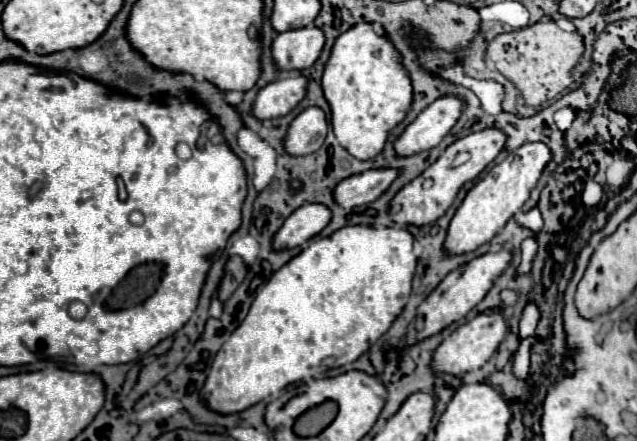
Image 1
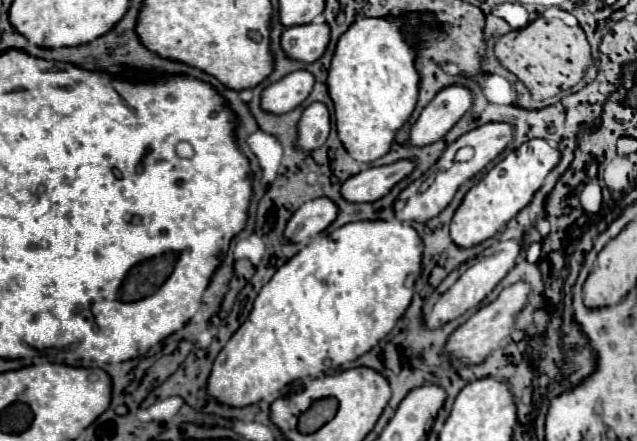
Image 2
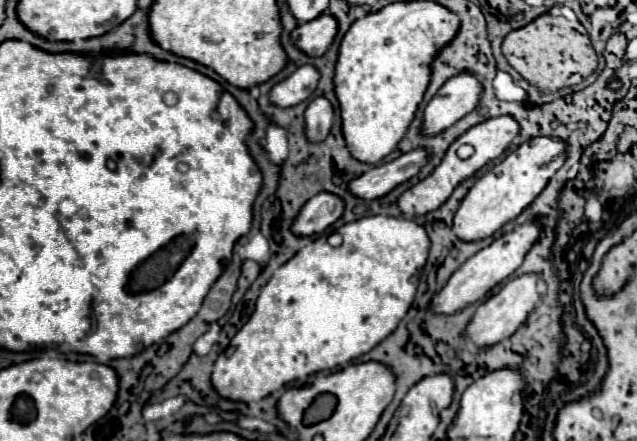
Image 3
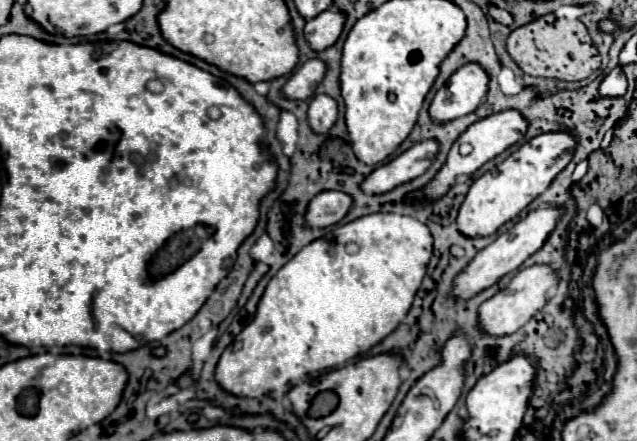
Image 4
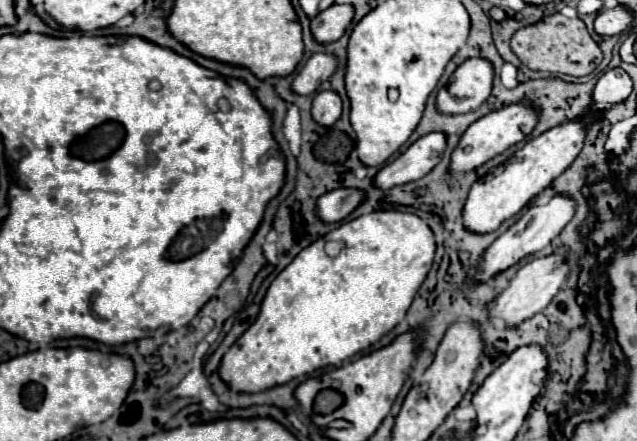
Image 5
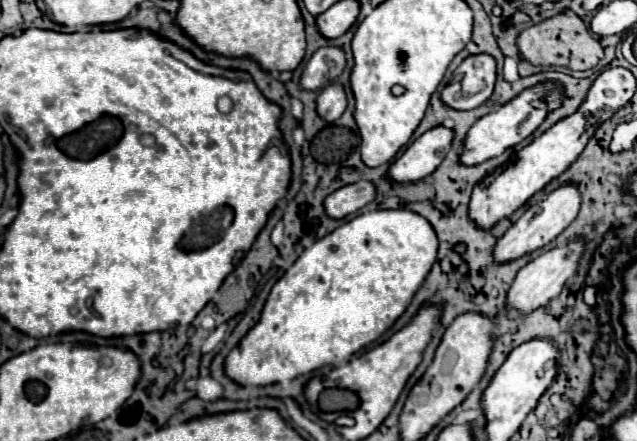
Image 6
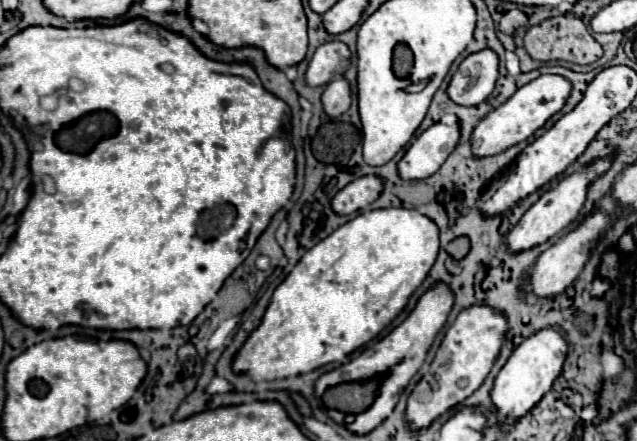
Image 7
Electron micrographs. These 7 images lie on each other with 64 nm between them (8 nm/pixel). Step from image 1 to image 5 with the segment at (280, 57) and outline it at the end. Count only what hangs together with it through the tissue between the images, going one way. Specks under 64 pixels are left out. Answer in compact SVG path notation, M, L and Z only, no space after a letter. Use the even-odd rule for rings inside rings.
M332 4L328 10L312 18L312 34L318 42L336 42L354 18L352 4Z

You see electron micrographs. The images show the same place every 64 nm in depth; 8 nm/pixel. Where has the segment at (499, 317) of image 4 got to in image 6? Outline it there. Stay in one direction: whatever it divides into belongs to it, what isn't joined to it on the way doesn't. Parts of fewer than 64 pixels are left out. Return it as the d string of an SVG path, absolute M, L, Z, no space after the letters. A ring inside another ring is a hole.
M574 238L570 240L566 246L562 248L552 248L548 252L542 252L538 258L530 260L516 276L510 292L508 292L508 306L514 308L516 312L524 314L524 312L532 312L544 304L548 304L552 298L556 298L560 294L560 290L566 286L566 282L570 278L576 276L578 270L578 262L584 254L584 238Z

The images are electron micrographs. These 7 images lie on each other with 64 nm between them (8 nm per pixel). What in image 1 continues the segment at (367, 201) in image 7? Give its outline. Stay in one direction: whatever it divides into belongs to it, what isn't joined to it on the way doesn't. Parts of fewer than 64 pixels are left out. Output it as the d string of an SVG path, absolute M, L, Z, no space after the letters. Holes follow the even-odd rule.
M304 204L300 206L296 212L292 212L292 216L288 216L288 220L282 224L282 230L276 232L276 248L294 248L294 246L302 246L306 244L310 238L314 238L318 232L322 232L328 222L332 220L332 212L328 206L324 204Z

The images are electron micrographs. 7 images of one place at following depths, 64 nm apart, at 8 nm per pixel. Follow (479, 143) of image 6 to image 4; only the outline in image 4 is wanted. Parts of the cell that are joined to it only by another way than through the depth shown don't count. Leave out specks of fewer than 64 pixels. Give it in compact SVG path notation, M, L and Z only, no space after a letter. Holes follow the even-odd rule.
M502 110L502 112L490 114L490 116L474 122L474 124L464 132L464 136L460 136L460 138L454 142L454 146L452 146L452 150L450 150L450 154L448 154L446 164L440 168L440 172L436 174L436 178L432 180L432 184L428 184L428 188L424 188L424 190L420 190L420 192L414 192L412 196L408 196L408 200L412 200L412 198L436 200L436 196L442 196L444 192L448 192L448 188L454 184L454 176L458 176L458 174L474 174L482 164L486 164L488 160L496 158L496 156L502 154L506 148L510 148L512 144L516 144L518 140L522 140L526 132L528 132L528 120L526 120L518 110ZM464 142L472 144L472 148L474 148L468 156L462 156L462 154L458 152L460 144L464 144Z

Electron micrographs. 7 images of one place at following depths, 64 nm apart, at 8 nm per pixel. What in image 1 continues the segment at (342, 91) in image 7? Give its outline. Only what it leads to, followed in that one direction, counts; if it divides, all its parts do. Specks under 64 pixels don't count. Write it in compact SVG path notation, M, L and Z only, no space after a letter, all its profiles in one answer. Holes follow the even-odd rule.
M310 106L302 110L290 124L286 136L286 152L292 156L306 156L316 152L328 132L326 114L318 106Z

